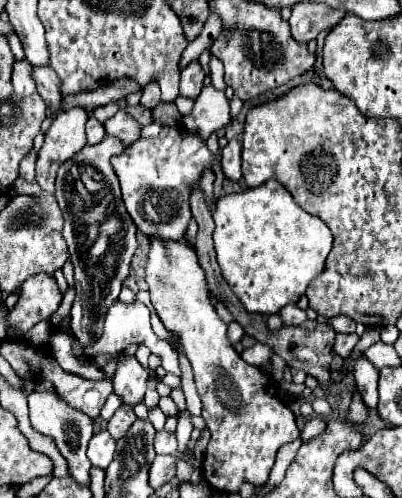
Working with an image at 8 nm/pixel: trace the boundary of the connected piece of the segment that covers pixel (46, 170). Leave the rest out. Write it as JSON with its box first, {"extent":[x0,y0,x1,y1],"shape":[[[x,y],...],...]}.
{"extent":[37,107,89,193],"shape":[[[83,107],[63,111],[57,115],[57,119],[53,119],[53,125],[45,133],[45,143],[37,157],[37,183],[43,191],[55,193],[55,173],[59,165],[87,145],[87,119],[89,115]]]}

